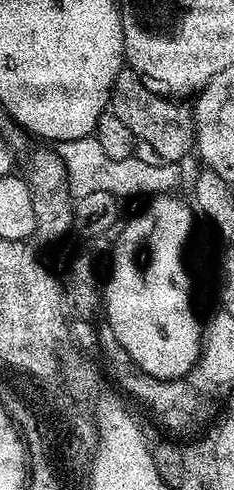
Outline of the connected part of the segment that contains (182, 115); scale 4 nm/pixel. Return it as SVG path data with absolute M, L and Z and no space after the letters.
M122 67L109 91L108 107L131 129L135 137L135 155L154 166L182 163L182 159L195 144L195 117L193 109L185 102L178 102L168 95L156 96L154 89L146 84L132 68Z

